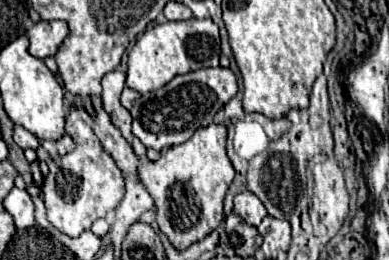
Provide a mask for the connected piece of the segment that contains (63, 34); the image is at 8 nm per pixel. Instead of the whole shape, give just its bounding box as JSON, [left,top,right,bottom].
[29,20,69,58]

